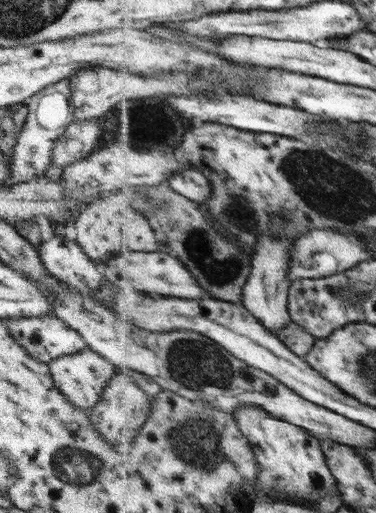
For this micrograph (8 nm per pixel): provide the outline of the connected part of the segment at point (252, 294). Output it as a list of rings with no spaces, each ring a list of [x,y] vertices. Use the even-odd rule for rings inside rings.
[[[260,237],[260,245],[253,253],[253,268],[244,287],[243,305],[274,334],[293,322],[288,309],[289,290],[293,283],[289,277],[291,251],[288,249],[292,249],[292,243],[286,237]]]

